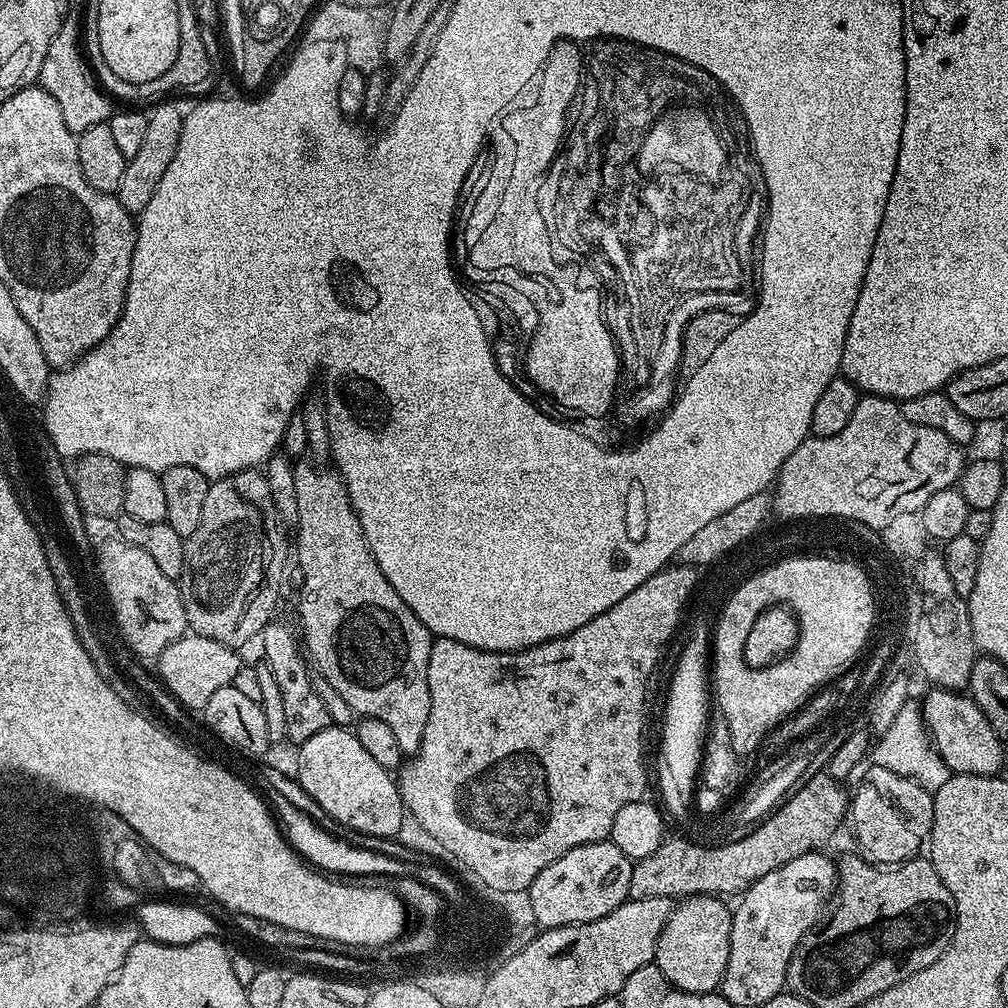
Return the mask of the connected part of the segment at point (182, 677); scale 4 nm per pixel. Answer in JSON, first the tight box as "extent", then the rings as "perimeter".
{"extent":[155,634,242,710],"perimeter":[[[185,634],[179,636],[155,661],[159,683],[164,686],[173,699],[177,700],[184,709],[202,710],[211,696],[223,688],[229,687],[242,667],[241,653],[237,649],[226,646],[222,642],[214,642],[214,638]]]}

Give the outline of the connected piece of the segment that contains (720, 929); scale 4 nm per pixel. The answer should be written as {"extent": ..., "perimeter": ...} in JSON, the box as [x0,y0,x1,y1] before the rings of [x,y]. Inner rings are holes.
{"extent":[654,895,733,992],"perimeter":[[[707,895],[692,896],[681,904],[679,901],[658,938],[654,963],[675,988],[684,992],[717,991],[730,958],[733,909],[727,908],[719,895]]]}

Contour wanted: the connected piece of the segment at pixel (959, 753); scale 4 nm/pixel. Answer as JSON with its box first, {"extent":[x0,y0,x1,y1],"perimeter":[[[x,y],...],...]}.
{"extent":[922,686,1005,776],"perimeter":[[[932,686],[927,689],[929,692],[922,699],[922,715],[924,718],[924,727],[928,729],[932,746],[946,762],[946,766],[954,774],[961,776],[995,776],[1001,771],[1000,767],[1004,764],[1005,741],[1001,740],[998,734],[994,734],[994,726],[986,722],[986,714],[978,710],[978,706],[972,700],[971,696],[960,690],[950,688],[941,688]]]}

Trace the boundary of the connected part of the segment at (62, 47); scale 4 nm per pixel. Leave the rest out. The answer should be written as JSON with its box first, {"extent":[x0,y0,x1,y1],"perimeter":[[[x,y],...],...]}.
{"extent":[38,16,114,134],"perimeter":[[[65,16],[58,34],[54,34],[50,50],[46,50],[46,62],[42,62],[38,84],[46,90],[46,94],[50,94],[50,98],[54,98],[54,102],[58,102],[58,110],[62,110],[62,122],[66,122],[71,132],[79,134],[105,123],[114,111],[114,104],[92,73],[95,72],[93,65],[88,63],[82,47],[82,24],[74,16]]]}

